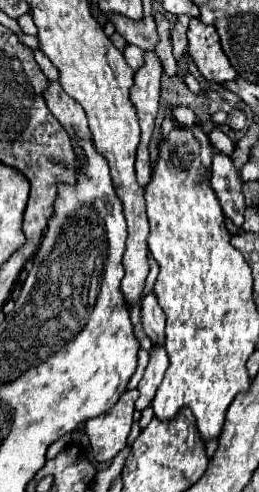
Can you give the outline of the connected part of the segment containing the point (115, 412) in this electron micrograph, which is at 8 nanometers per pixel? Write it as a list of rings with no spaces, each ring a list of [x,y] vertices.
[[[126,390],[108,412],[84,424],[84,432],[90,440],[92,454],[98,462],[112,460],[126,446],[126,438],[132,428],[136,396],[138,390]]]

